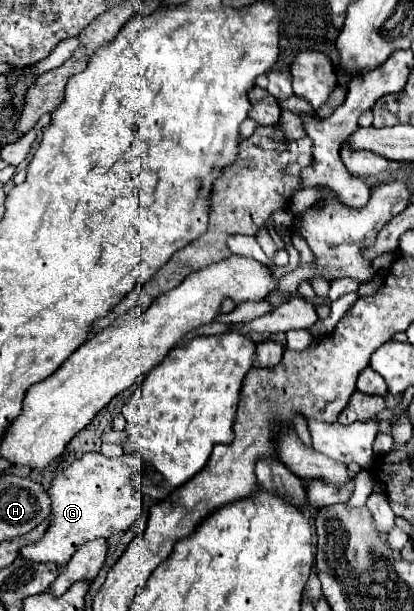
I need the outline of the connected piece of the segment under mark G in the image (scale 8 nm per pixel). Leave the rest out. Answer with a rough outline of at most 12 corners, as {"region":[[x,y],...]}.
{"region":[[88,452],[54,478],[52,520],[20,556],[64,566],[142,510],[134,454]]}

